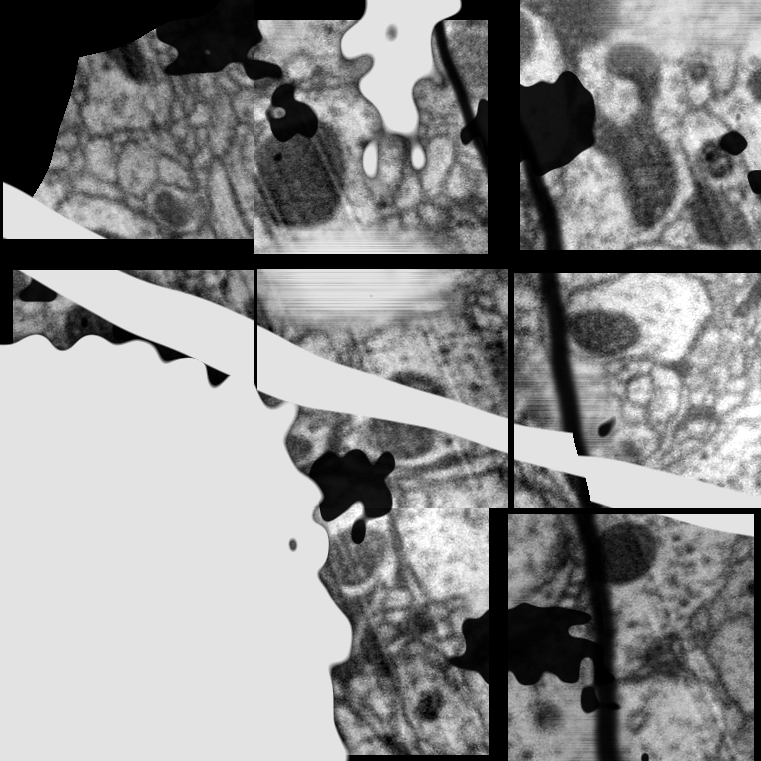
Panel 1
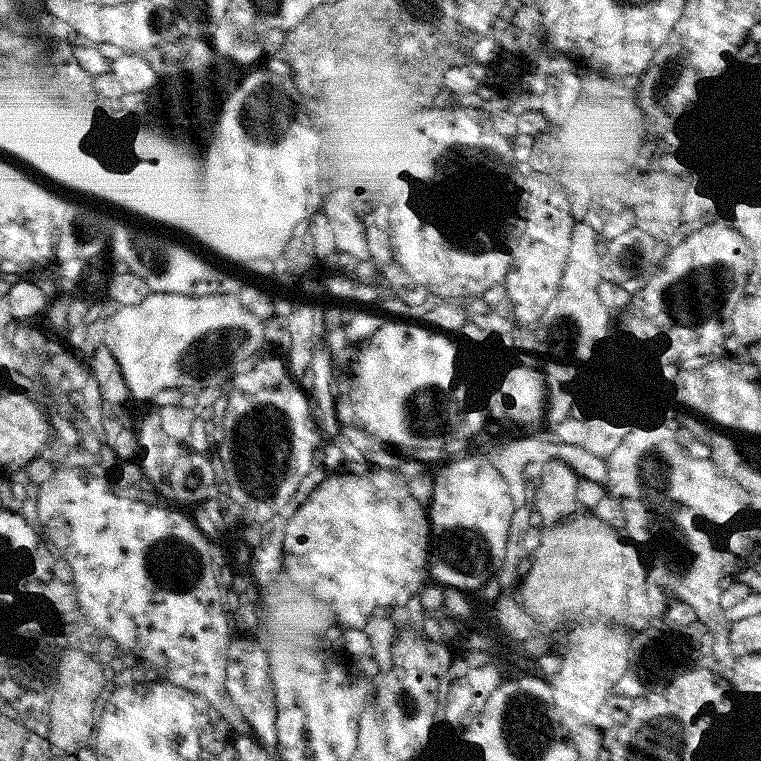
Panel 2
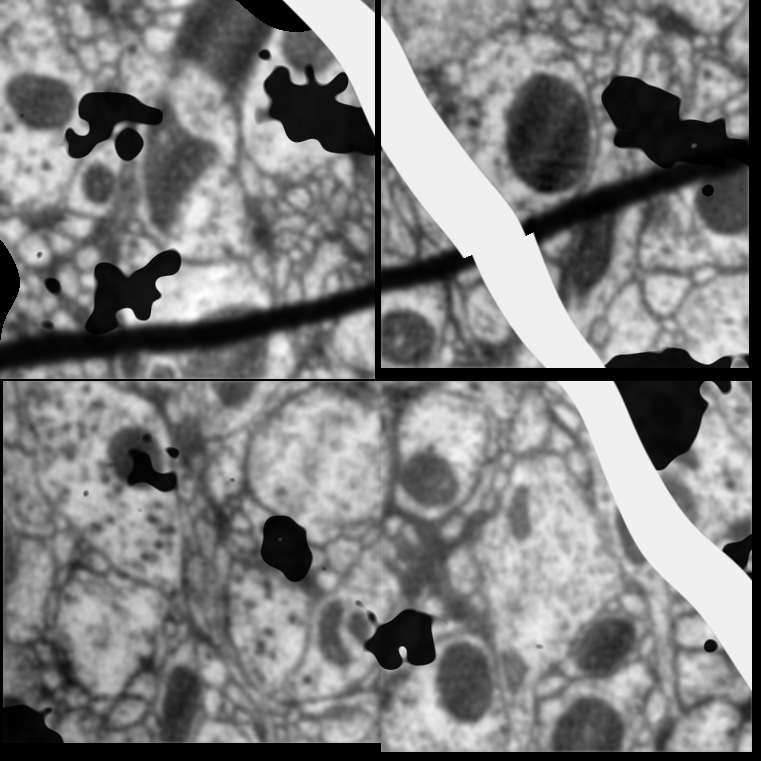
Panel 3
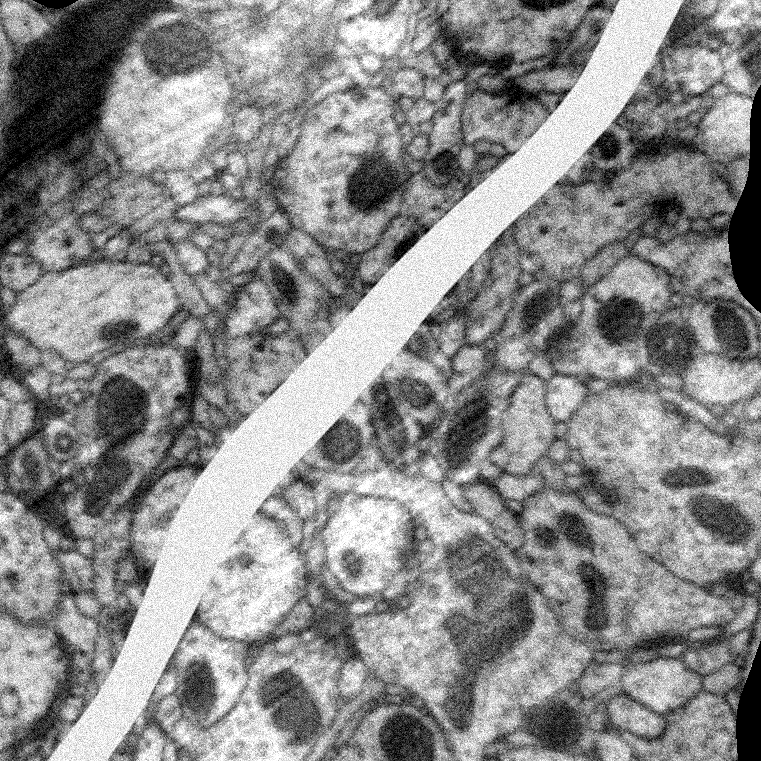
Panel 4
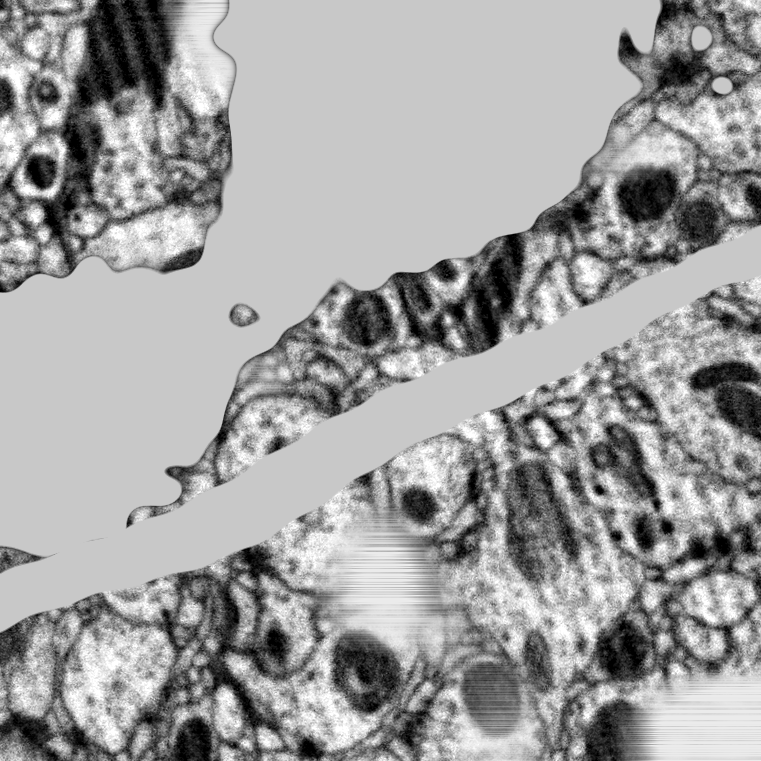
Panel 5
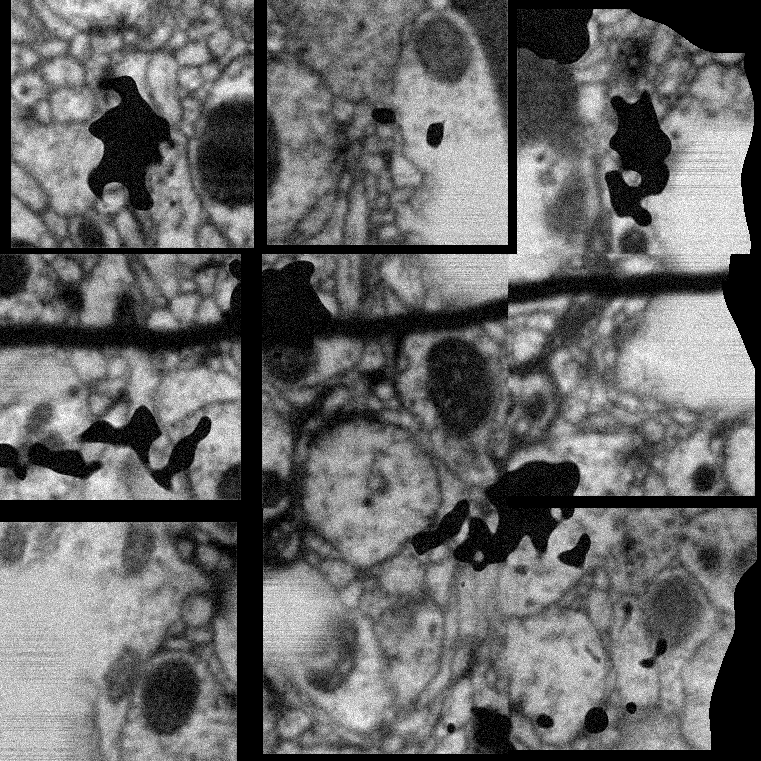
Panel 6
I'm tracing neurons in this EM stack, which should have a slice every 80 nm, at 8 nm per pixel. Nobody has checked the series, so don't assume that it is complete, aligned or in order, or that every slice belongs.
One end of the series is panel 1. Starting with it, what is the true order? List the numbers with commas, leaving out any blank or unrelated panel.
1, 2, 3, 6, 5, 4

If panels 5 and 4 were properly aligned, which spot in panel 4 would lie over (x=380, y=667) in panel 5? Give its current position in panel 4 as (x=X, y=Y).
(x=300, y=709)

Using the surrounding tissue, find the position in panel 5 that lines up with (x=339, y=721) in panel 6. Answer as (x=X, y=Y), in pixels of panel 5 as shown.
(x=349, y=741)

